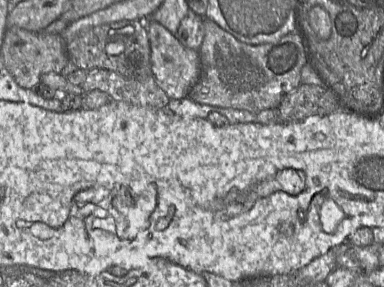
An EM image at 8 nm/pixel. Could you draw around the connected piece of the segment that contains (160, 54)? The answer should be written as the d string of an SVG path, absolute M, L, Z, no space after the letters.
M150 20L147 24L151 49L151 68L154 79L170 99L188 97L201 74L199 51L184 46L162 24Z

